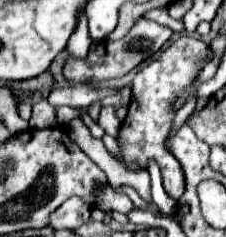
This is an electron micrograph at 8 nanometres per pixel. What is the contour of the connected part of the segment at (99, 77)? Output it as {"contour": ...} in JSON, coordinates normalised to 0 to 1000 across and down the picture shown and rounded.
{"contour":[[[615,80],[597,97],[597,114],[535,165],[535,173],[456,173],[456,181],[429,181],[403,198],[394,215],[394,241],[385,249],[332,249],[332,241],[305,241],[279,308],[296,333],[314,342],[456,342],[456,333],[500,333],[500,325],[544,325],[562,316],[588,283],[606,283],[624,257],[642,257],[650,241],[668,241],[677,224],[695,224],[721,181],[739,181],[757,165],[765,131],[686,97],[686,89],[659,89],[659,80]]]}

